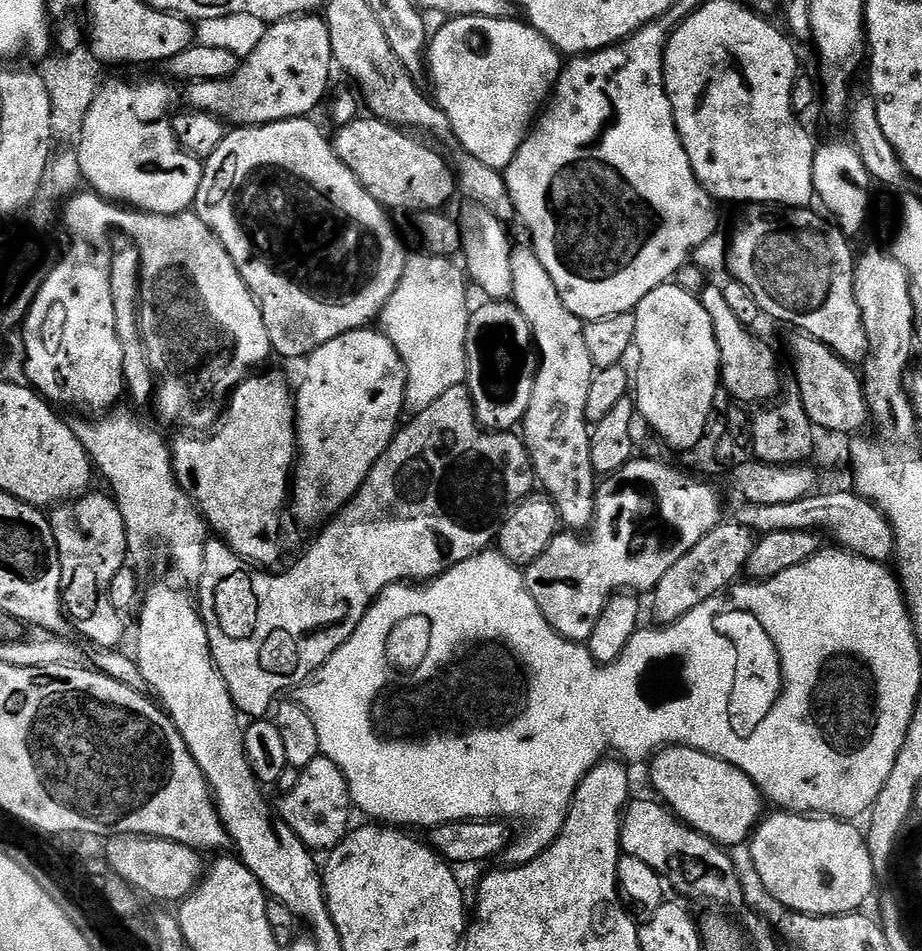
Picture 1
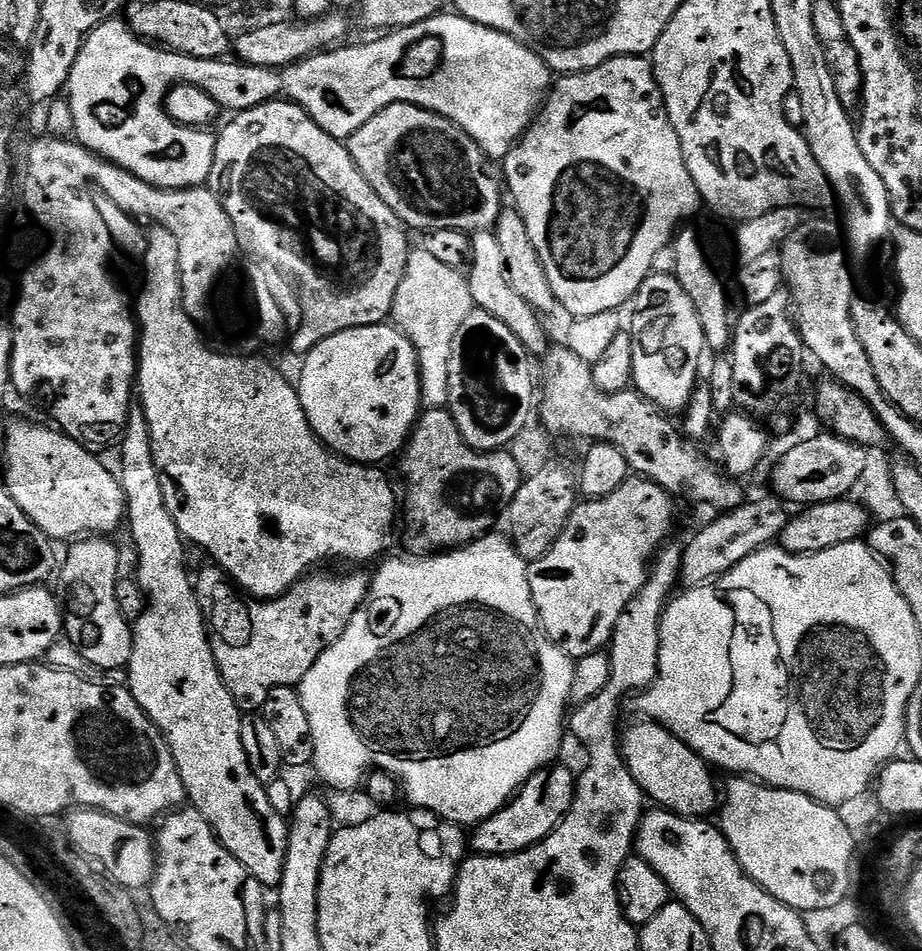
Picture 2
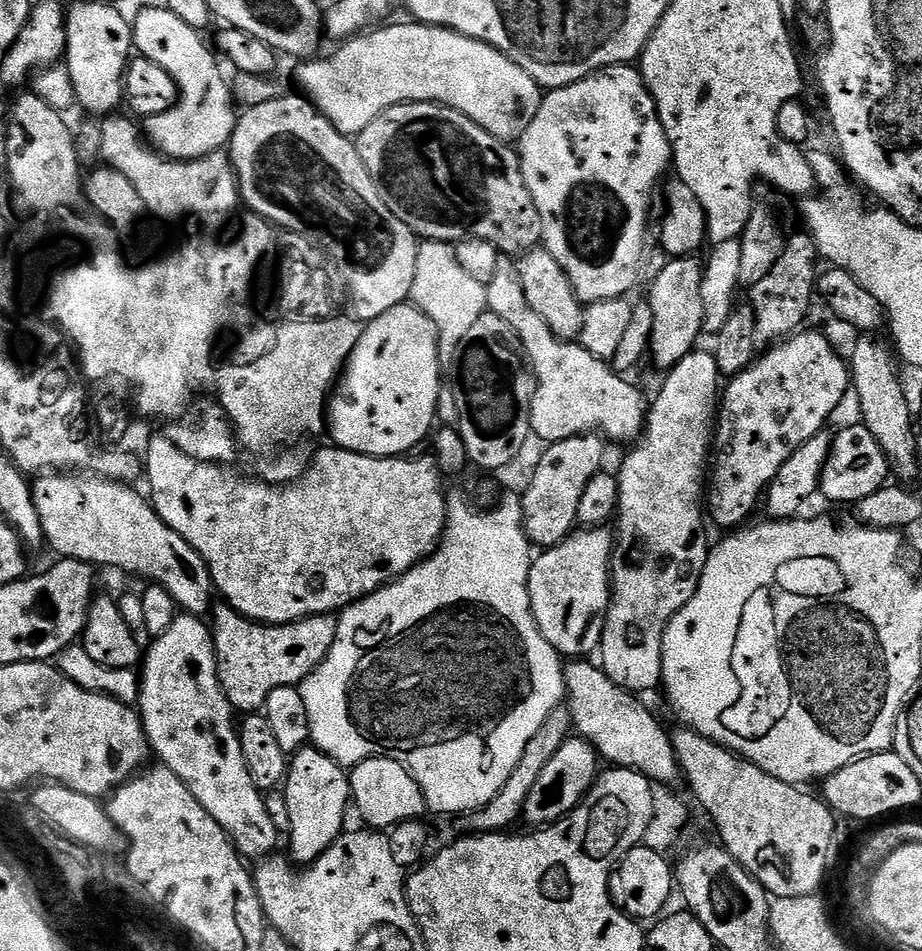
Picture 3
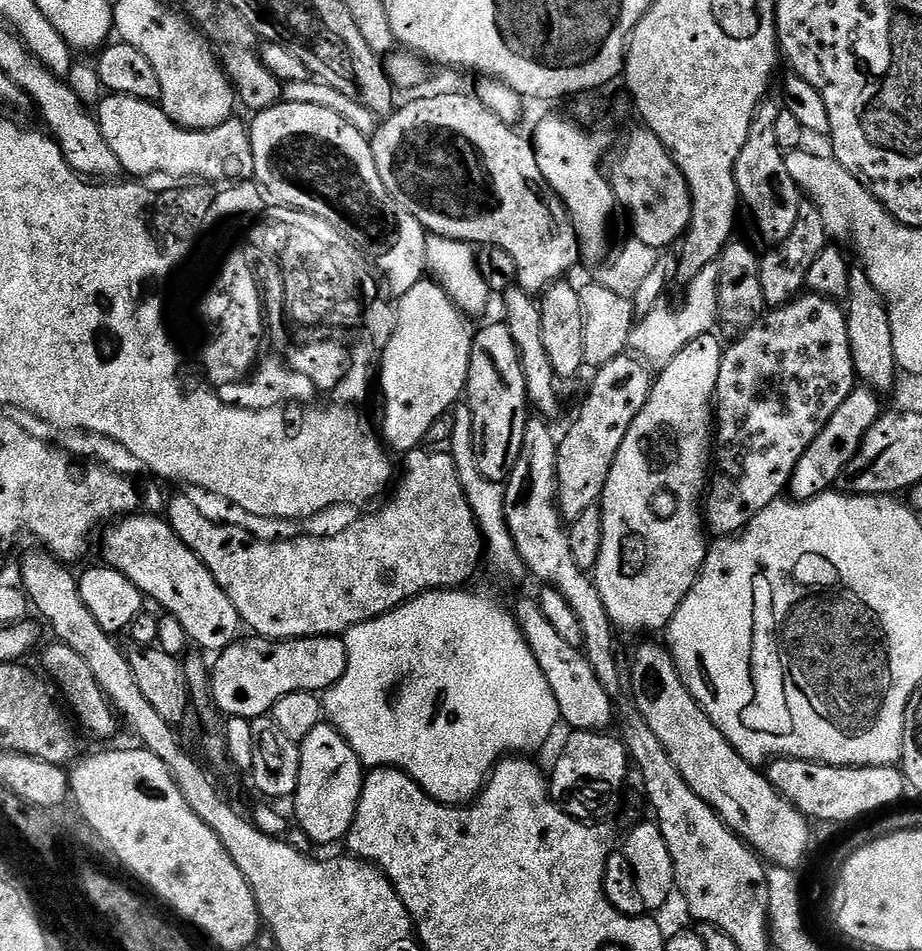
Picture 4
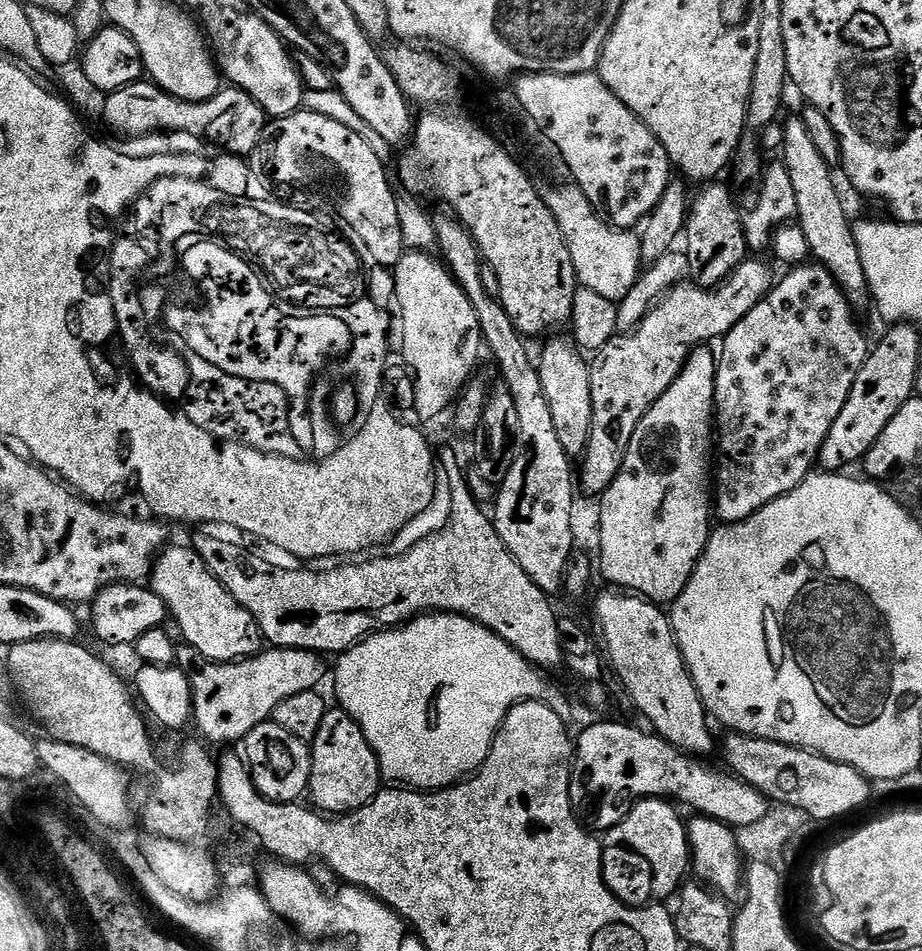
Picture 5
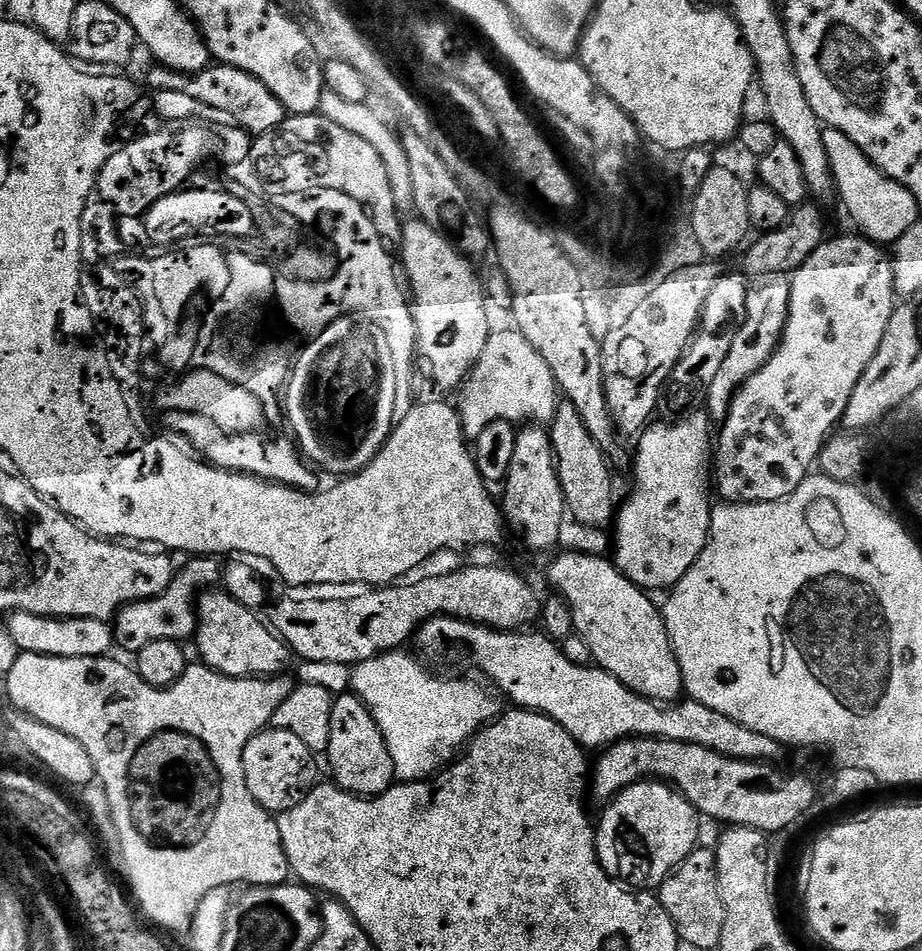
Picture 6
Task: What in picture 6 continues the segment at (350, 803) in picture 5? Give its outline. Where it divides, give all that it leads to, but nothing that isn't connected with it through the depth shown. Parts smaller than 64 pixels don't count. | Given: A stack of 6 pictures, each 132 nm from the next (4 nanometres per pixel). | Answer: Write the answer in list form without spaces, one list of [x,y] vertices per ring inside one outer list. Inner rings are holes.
[[[347,695],[335,697],[334,714],[330,714],[330,746],[326,759],[332,767],[331,779],[336,787],[353,796],[381,796],[397,783],[394,762],[390,762],[390,750],[386,750],[386,738],[382,738],[382,730],[378,730],[378,722],[374,722],[368,707],[356,695]]]

